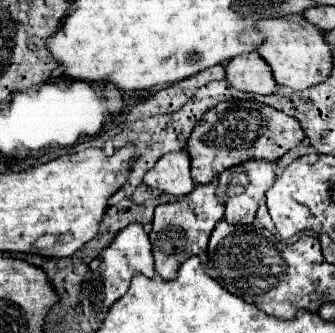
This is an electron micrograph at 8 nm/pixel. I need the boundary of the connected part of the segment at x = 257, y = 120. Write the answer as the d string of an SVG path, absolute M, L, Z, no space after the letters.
M228 100L210 108L204 118L194 126L188 138L188 154L192 162L192 178L196 184L208 184L222 170L232 164L246 160L278 160L290 148L298 146L304 140L304 132L298 120L274 110L266 104L254 100Z

